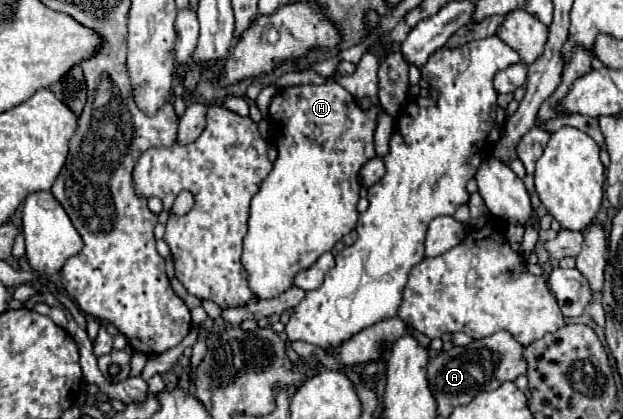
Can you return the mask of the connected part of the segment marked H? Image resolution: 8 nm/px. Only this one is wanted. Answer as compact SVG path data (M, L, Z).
M328 80L326 84L300 84L282 88L270 104L270 116L278 116L278 158L272 172L264 178L260 190L252 198L248 232L244 236L242 264L250 276L250 288L258 298L274 298L292 286L294 274L302 268L310 268L318 256L330 252L332 246L356 228L358 212L358 172L362 164L376 156L374 152L374 130L378 108L362 110L352 94L338 82Z

